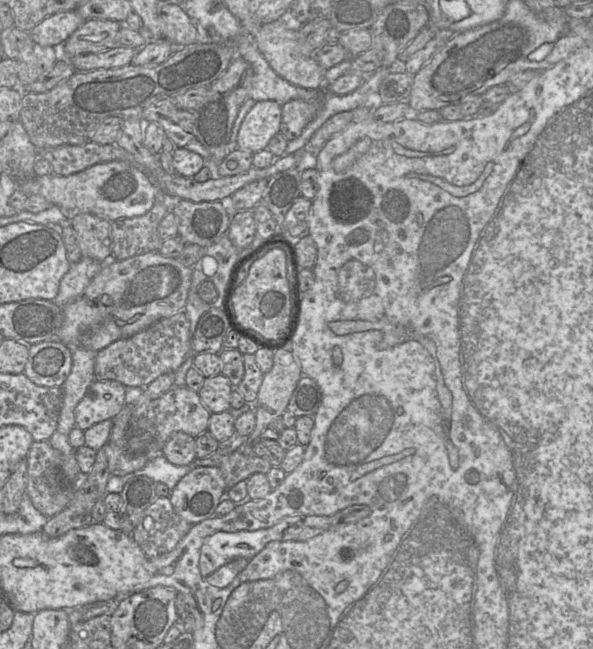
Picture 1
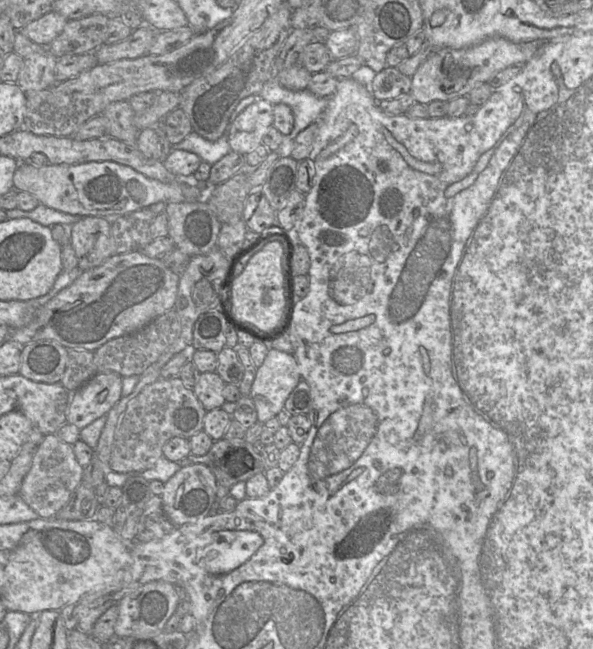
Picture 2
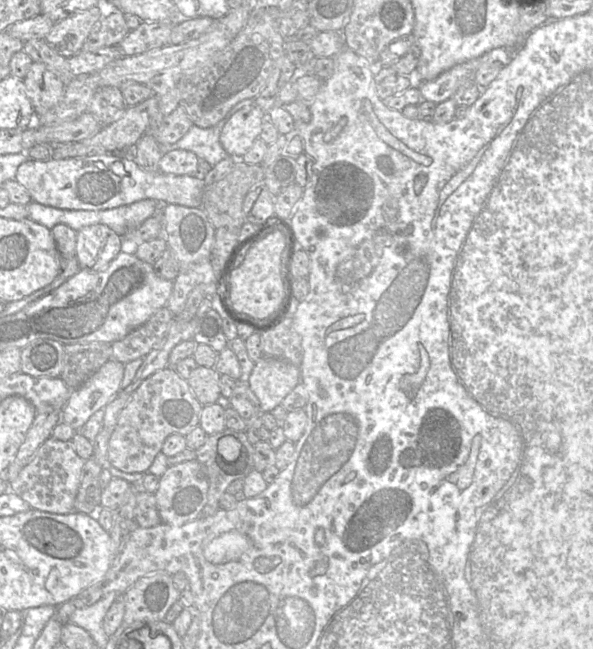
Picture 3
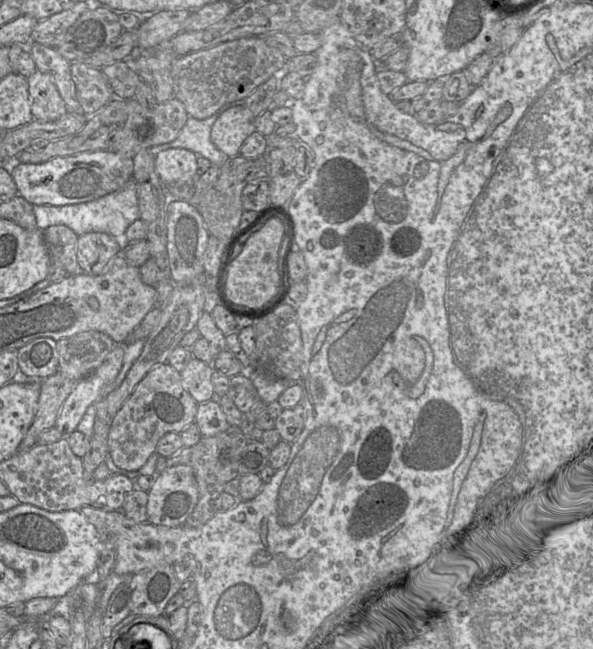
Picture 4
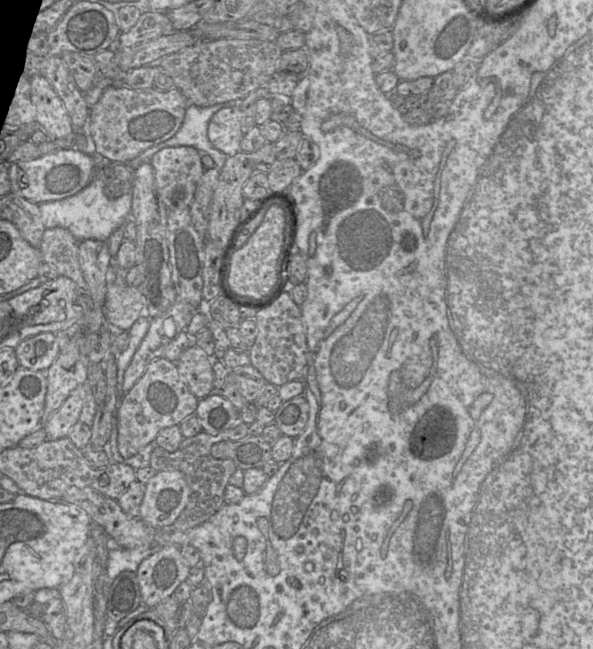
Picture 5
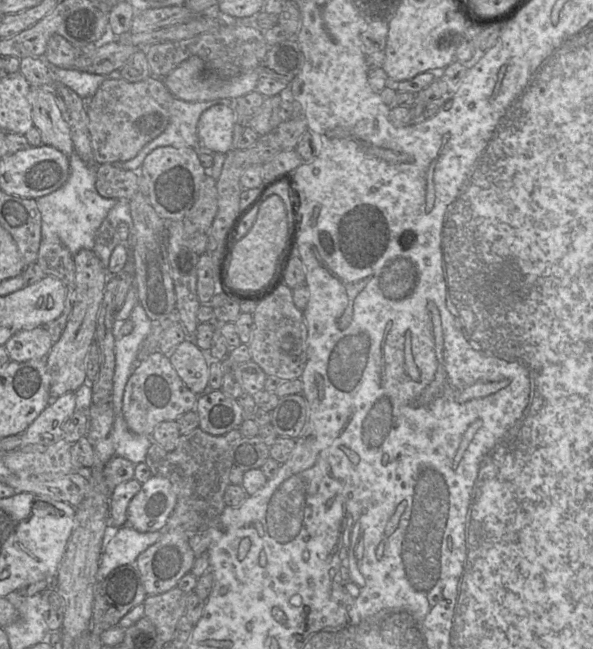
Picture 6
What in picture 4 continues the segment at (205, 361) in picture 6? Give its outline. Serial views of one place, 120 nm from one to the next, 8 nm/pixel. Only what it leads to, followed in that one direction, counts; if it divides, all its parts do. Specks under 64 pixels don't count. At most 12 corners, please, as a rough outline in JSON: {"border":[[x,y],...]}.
{"border":[[193,357],[180,372],[198,404],[214,397],[212,364]]}

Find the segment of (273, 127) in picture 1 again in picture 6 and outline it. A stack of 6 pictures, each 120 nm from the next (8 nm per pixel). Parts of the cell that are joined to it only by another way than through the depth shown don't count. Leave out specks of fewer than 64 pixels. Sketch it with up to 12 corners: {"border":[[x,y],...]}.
{"border":[[217,104],[197,124],[200,146],[232,150],[235,111]]}

